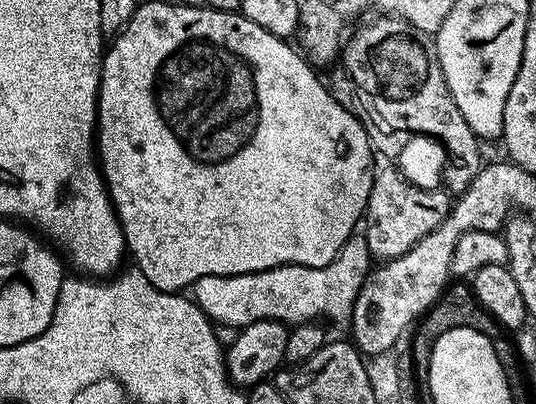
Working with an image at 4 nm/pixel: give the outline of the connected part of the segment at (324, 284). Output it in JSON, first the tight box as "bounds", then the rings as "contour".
{"bounds":[190,231,374,327],"contour":[[[356,231],[340,248],[338,256],[326,263],[326,267],[279,265],[266,271],[229,277],[206,275],[190,286],[190,293],[196,306],[217,326],[243,327],[259,321],[282,321],[289,327],[295,327],[319,322],[323,313],[328,321],[347,322],[373,265],[374,258],[363,232]]]}

